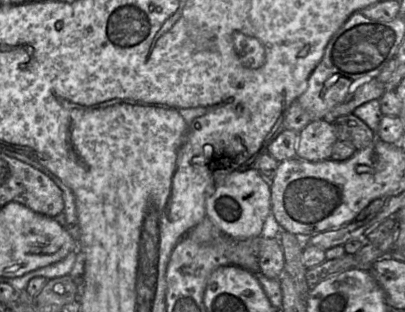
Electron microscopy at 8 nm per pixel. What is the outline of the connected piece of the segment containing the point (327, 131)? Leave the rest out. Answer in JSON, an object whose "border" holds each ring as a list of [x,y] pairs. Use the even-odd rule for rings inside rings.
{"border":[[[330,120],[311,121],[298,133],[296,154],[311,162],[330,159],[333,145],[337,140]]]}

